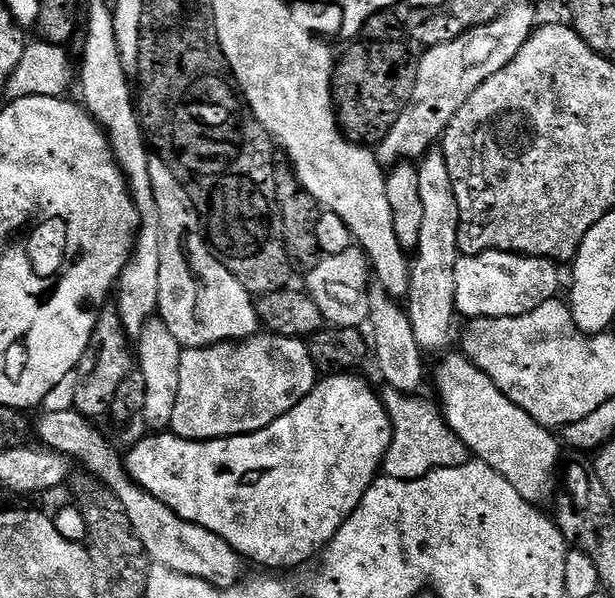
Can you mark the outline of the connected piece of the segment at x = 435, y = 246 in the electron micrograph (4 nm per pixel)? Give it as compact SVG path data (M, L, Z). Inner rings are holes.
M433 147L419 158L418 184L422 194L422 235L418 235L418 247L410 261L406 312L410 327L414 327L414 339L418 339L418 347L425 354L432 355L449 348L448 336L452 333L452 320L458 317L454 271L462 256L458 247L460 212L443 148Z

